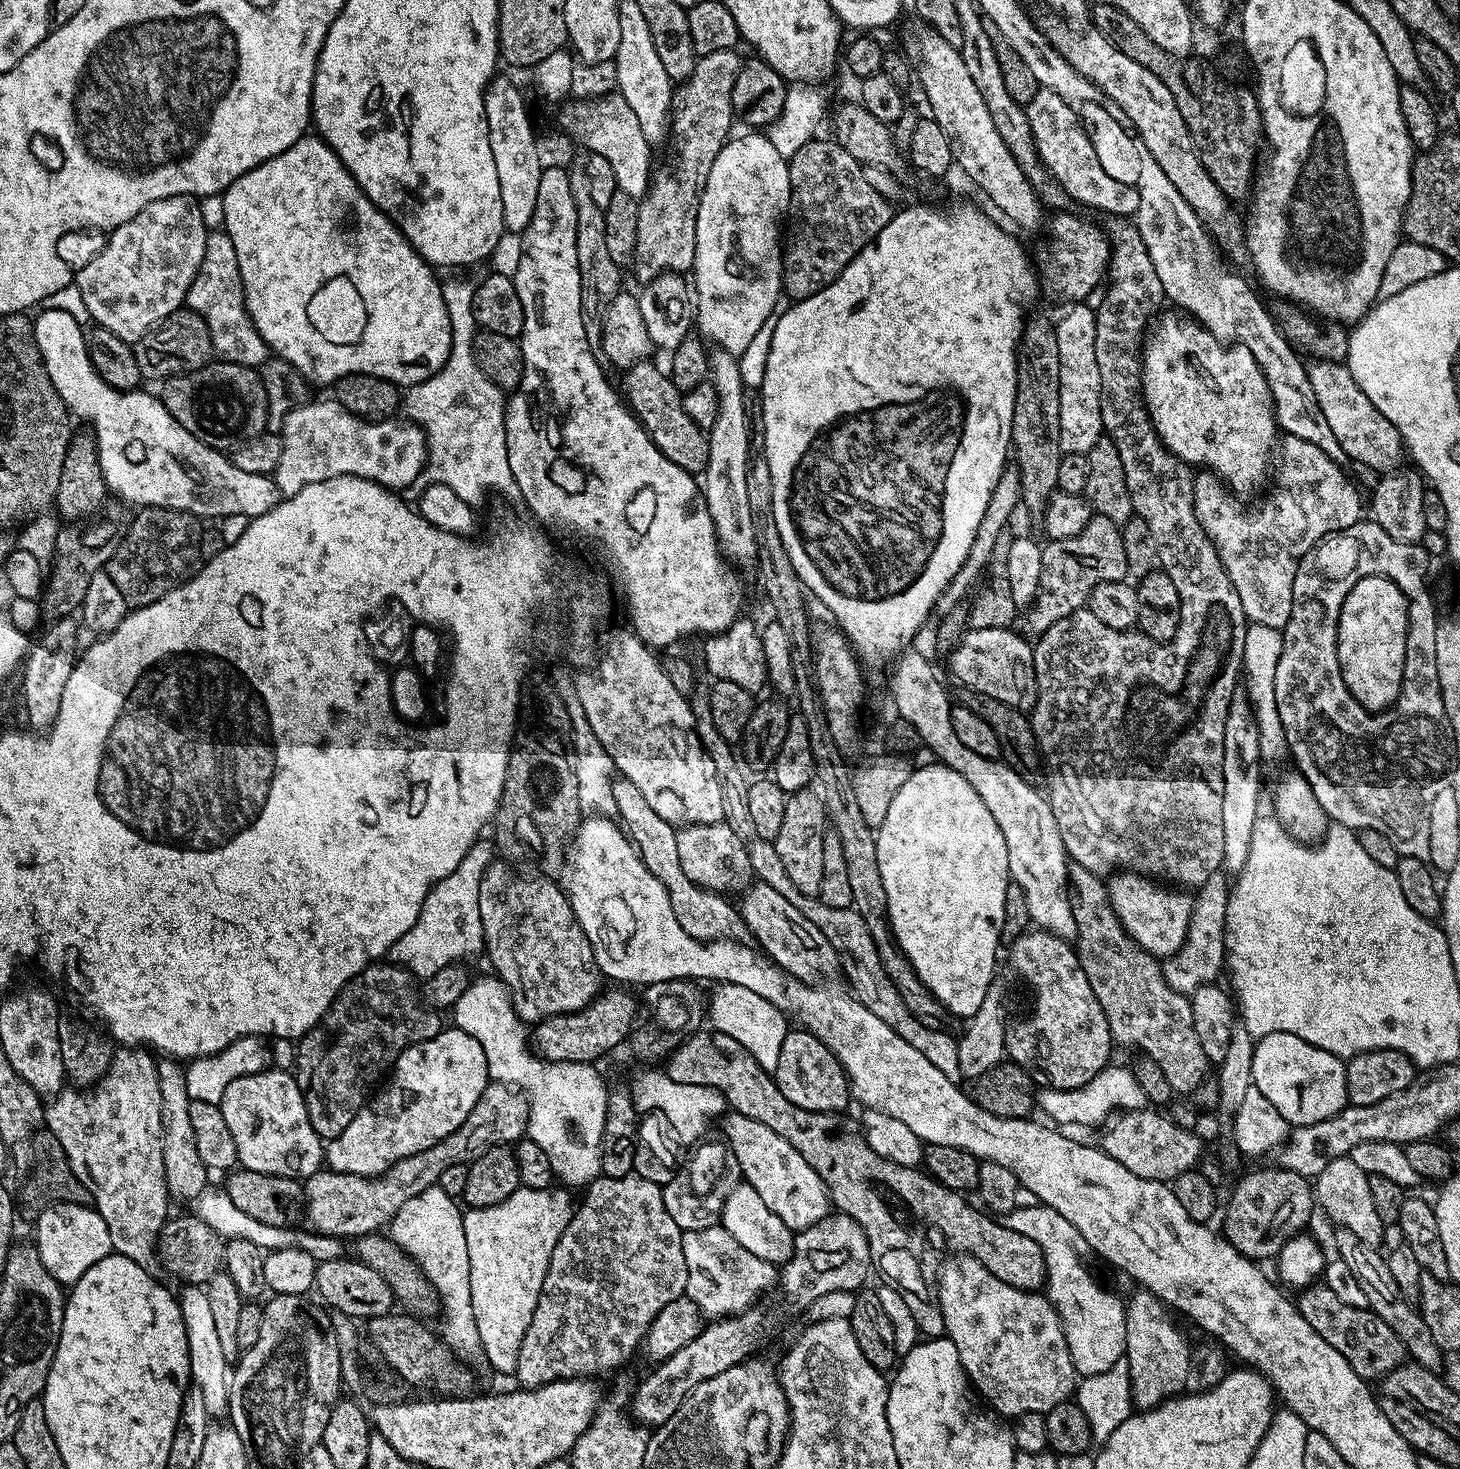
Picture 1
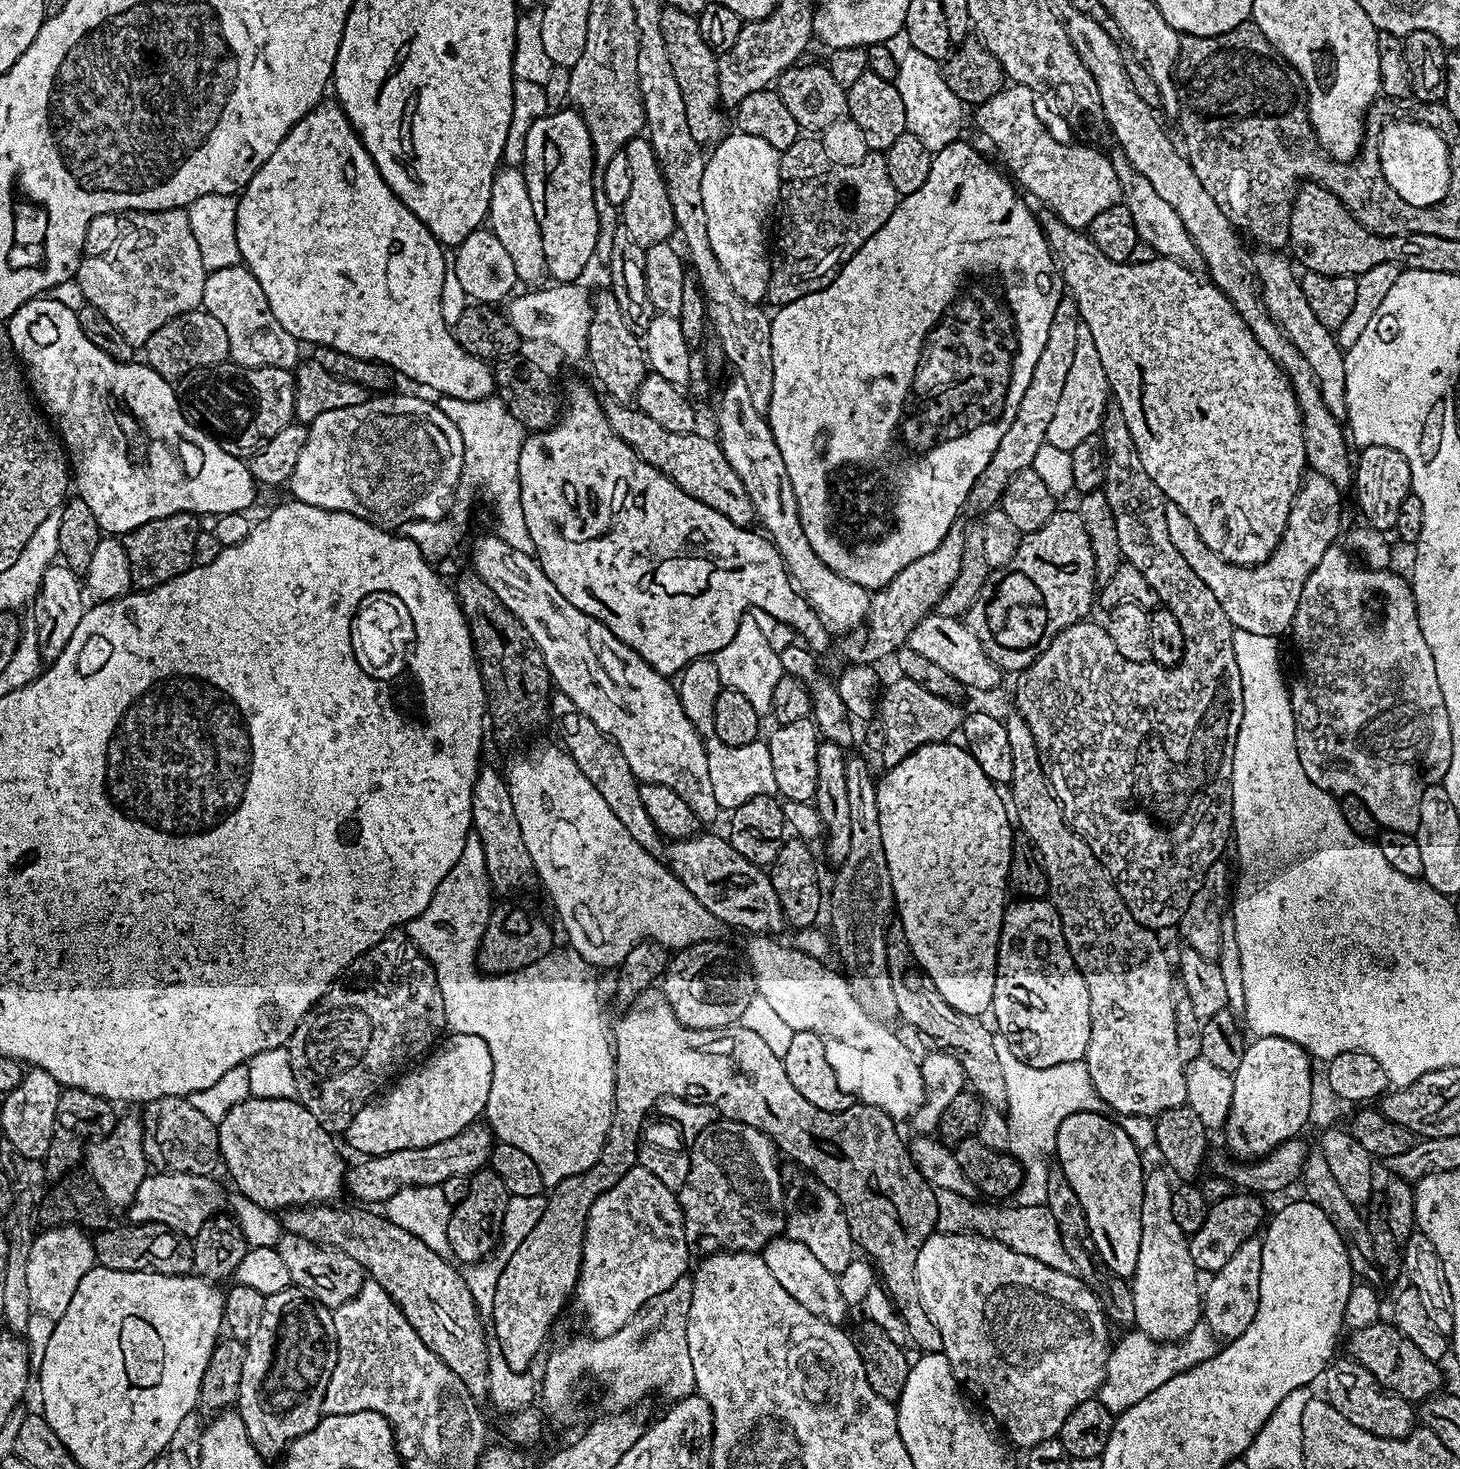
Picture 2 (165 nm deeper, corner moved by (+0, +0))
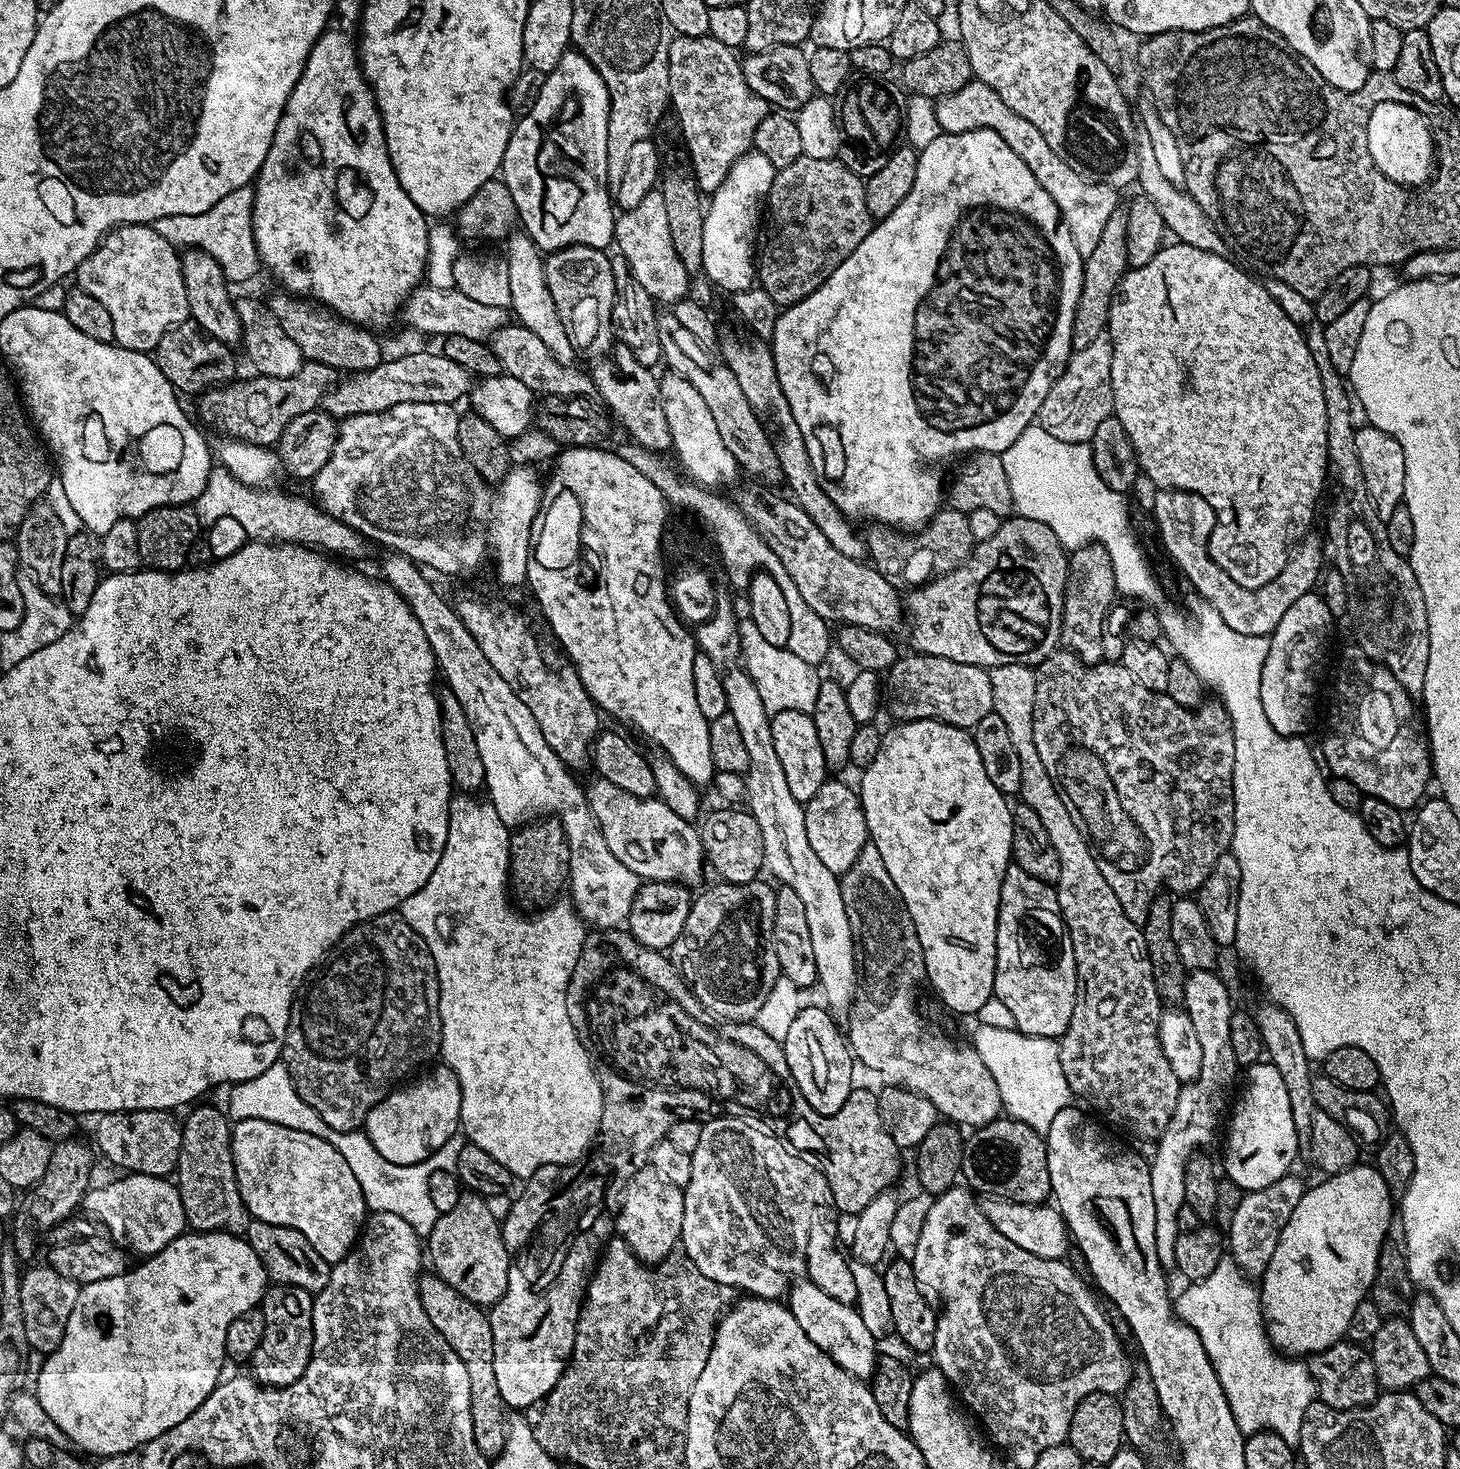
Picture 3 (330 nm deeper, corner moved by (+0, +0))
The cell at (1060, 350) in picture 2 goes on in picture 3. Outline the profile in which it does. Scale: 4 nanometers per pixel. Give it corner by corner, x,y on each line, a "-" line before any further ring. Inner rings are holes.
1118,210
1114,214
1110,214
1110,218
1106,221
1106,227
1103,228
1102,234
1098,238
1098,243
1094,245
1094,251
1089,256
1084,257
1082,294
1078,294
1078,306
1074,310
1074,330
1072,331
1073,352
1082,350
1089,342
1094,342
1094,338
1098,338
1098,334
1106,331
1112,297
1120,284
1120,279
1122,279
1124,273
1127,271
1129,271
1129,267
1128,259
1126,258
1126,211

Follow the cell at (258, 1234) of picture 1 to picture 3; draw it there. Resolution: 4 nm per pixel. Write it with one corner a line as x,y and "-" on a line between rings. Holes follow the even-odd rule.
129,1173
121,1177
108,1184
91,1187
84,1196
82,1208
105,1228
113,1243
133,1255
136,1253
147,1258
161,1252
187,1229
180,1189
173,1181
161,1176

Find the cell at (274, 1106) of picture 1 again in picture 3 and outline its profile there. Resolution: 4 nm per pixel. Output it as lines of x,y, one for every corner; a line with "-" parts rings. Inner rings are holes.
250,1118
232,1124
232,1153
242,1202
247,1206
251,1219
290,1226
306,1234
310,1246
314,1246
314,1250
318,1250
330,1265
346,1258
357,1247
366,1219
362,1186
358,1186
354,1170
350,1170
350,1162
346,1162
330,1142
306,1134
306,1130
290,1130
290,1126
278,1126
278,1122

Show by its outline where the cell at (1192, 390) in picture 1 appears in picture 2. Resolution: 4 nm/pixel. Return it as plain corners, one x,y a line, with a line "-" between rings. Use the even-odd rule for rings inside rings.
1041,211
1038,219
1044,237
1048,239
1052,256
1056,260
1056,267
1060,269
1060,279
1064,281
1067,295
1071,296
1078,306
1083,327
1090,330
1094,346
1098,346
1098,358
1102,358
1102,370
1106,370
1108,375
1111,395
1122,410
1122,418
1126,418
1130,438
1134,438
1134,446
1142,458
1146,474
1150,474
1154,486
1162,490
1165,501
1177,504
1190,518
1190,522
1194,522
1194,528
1198,530
1206,546
1210,546
1228,564
1251,566
1266,562
1286,530
1292,503
1298,494
1300,484
1304,481
1308,462
1304,426
1292,383
1285,378
1284,371
1274,366
1270,354
1266,354
1266,350
1258,346
1254,334
1250,332
1250,326
1242,322
1238,310
1234,310
1224,291
1217,284
1213,284
1207,275
1201,274
1200,277
1196,277
1197,273
1187,268
1185,264
1163,258
1151,258
1152,260
1144,260
1141,264
1136,264
1137,262
1119,264
1106,258
1106,254
1098,250
1091,235
1085,234
1081,229
1066,226
1066,222
1059,220
1053,212

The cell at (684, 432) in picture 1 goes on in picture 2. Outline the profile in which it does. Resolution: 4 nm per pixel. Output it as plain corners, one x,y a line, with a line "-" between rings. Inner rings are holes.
610,290
597,295
592,309
592,321
588,331
588,351
586,360
592,363
592,372
600,379
607,395
619,404
635,401
638,386
642,386
646,373
649,371
644,354
641,337
631,332
622,319
622,310
618,310
618,302

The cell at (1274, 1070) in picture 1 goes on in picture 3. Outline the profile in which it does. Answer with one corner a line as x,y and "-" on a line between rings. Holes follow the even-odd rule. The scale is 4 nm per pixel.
1267,1062
1247,1065
1245,1072
1248,1073
1242,1076
1240,1105
1237,1108
1235,1105
1230,1112
1232,1129
1228,1132
1228,1149
1224,1152
1222,1172
1240,1190
1253,1192
1289,1175
1300,1147
1298,1134
1294,1130
1294,1118
1290,1118
1290,1094
1282,1082
1282,1074
1278,1074
1276,1067

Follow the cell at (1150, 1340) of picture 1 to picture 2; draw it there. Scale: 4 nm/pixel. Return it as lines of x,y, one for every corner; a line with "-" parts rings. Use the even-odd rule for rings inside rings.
1149,1171
1142,1194
1142,1242
1138,1262
1131,1274
1135,1327
1155,1340
1182,1340
1202,1320
1202,1280
1190,1258
1189,1237
1174,1222
1173,1181
1169,1173

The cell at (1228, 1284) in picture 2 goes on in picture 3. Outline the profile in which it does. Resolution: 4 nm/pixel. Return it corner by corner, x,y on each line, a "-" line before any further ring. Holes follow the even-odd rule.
1289,1174
1278,1178
1278,1182
1270,1182
1262,1190
1244,1192
1241,1200
1237,1202
1232,1212
1232,1221
1228,1224
1226,1232
1226,1248
1230,1259
1235,1262
1249,1278
1263,1277
1266,1266
1270,1266
1270,1258
1278,1246
1278,1238
1290,1222
1290,1214
1294,1214
1294,1206
1303,1198
1306,1184

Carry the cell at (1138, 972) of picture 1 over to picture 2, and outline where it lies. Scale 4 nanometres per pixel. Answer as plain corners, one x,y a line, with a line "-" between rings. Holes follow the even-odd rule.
1018,714
1007,717
1004,725
1006,735
1010,737
1010,758
1014,762
1010,808
1019,831
1030,838
1037,854
1040,855
1040,861
1044,864
1048,879
1047,899
1056,907
1056,913
1062,922
1066,946
1082,978
1086,978
1086,990
1090,990
1090,1002
1095,1008
1095,1031
1100,1033
1107,1030
1108,1012
1125,1012
1126,1015
1132,1016
1132,1040
1093,1038
1090,1046
1086,1046
1083,1062
1088,1067
1093,1088
1103,1103
1108,1108
1112,1107
1111,1111
1118,1112
1116,1114
1121,1117
1142,1115
1155,1118
1171,1108
1185,1107
1188,1099
1184,1077
1186,1068
1178,1058
1174,991
1172,992
1174,968
1171,963
1168,965
1168,956
1156,937
1159,935
1153,929
1142,926
1134,918
1134,914
1130,914
1126,902
1118,894
1116,883
1108,876
1108,871
1104,869
1094,850
1090,850
1088,843
1068,825
1064,807
1060,805
1060,799
1056,797
1056,792
1044,773
1034,734
1030,734
1030,726
1026,726
1026,722

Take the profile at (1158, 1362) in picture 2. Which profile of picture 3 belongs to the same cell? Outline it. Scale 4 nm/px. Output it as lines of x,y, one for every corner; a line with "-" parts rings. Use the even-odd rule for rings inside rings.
1221,1258
1218,1262
1218,1266
1214,1266
1214,1274
1210,1274
1210,1278
1189,1283
1187,1287
1188,1289
1186,1289
1180,1297
1178,1295
1175,1297
1174,1311
1183,1324
1190,1325
1202,1338
1202,1346
1206,1350
1206,1354
1210,1358
1210,1362
1222,1382
1222,1390
1226,1394
1226,1402
1230,1402
1230,1410
1234,1414
1234,1422
1238,1422
1241,1432
1253,1434
1255,1432
1270,1431
1274,1434
1278,1434
1278,1438
1282,1438
1287,1444
1293,1446
1299,1445
1304,1415
1308,1407
1317,1399
1316,1383
1312,1381
1312,1375
1308,1373
1307,1363
1305,1363
1303,1359
1289,1358
1277,1352
1276,1349
1272,1347
1272,1339
1268,1337
1268,1332
1264,1329
1264,1310
1260,1306
1259,1287
1257,1287
1249,1277
1245,1276
1243,1270
1230,1258

